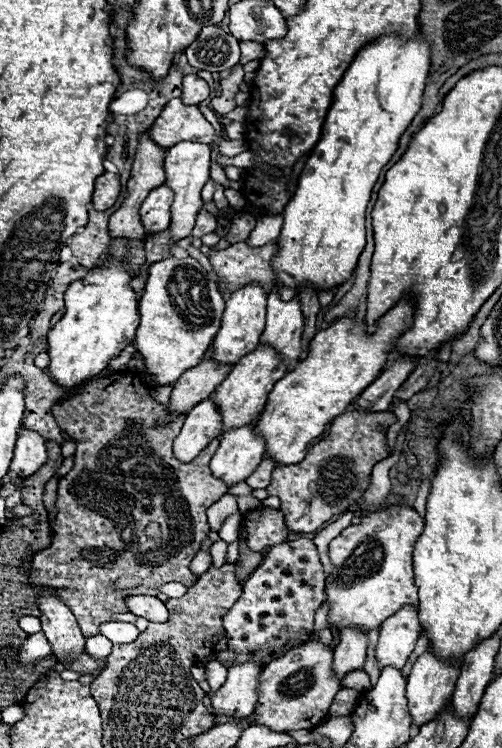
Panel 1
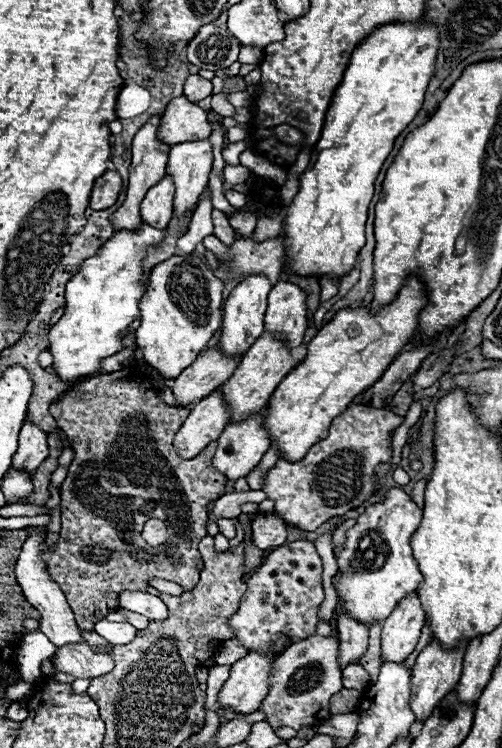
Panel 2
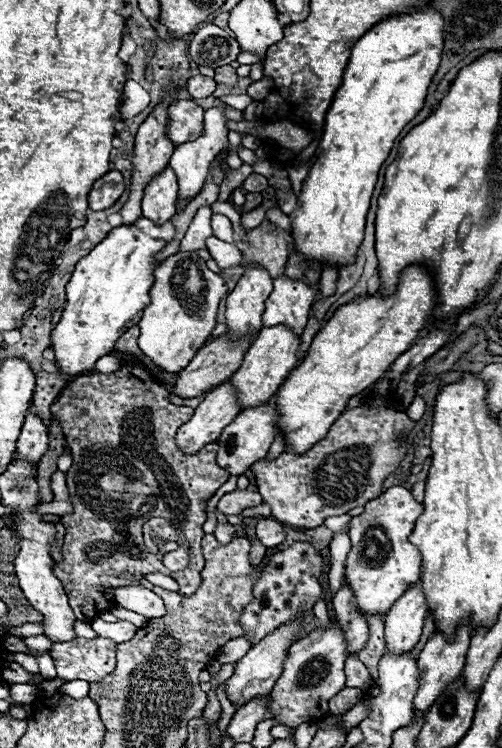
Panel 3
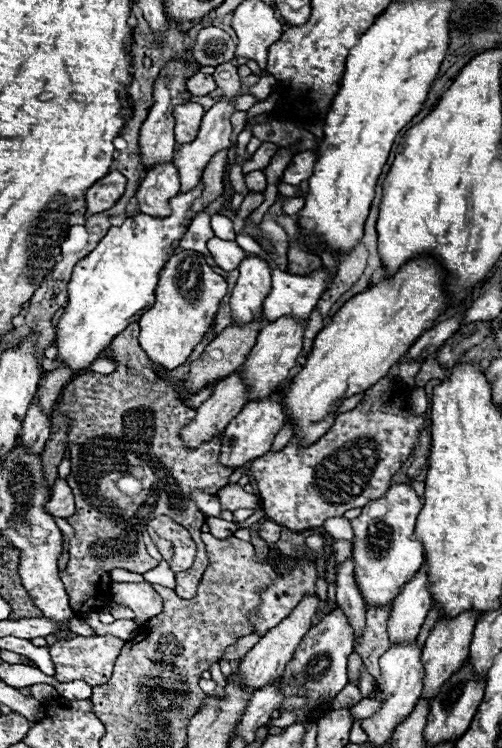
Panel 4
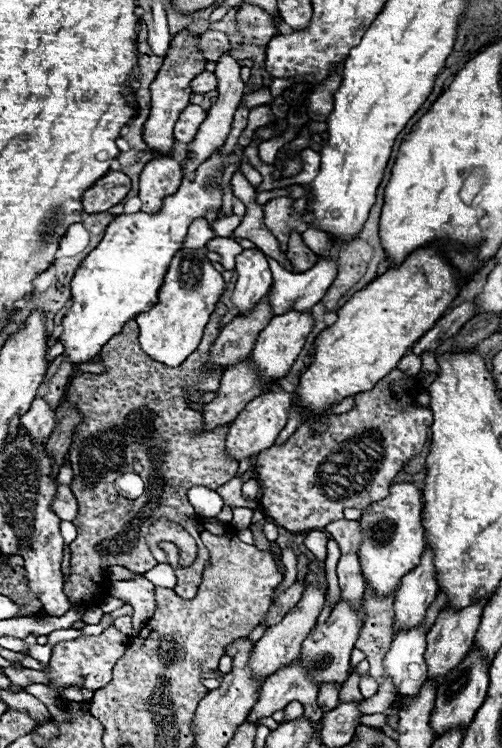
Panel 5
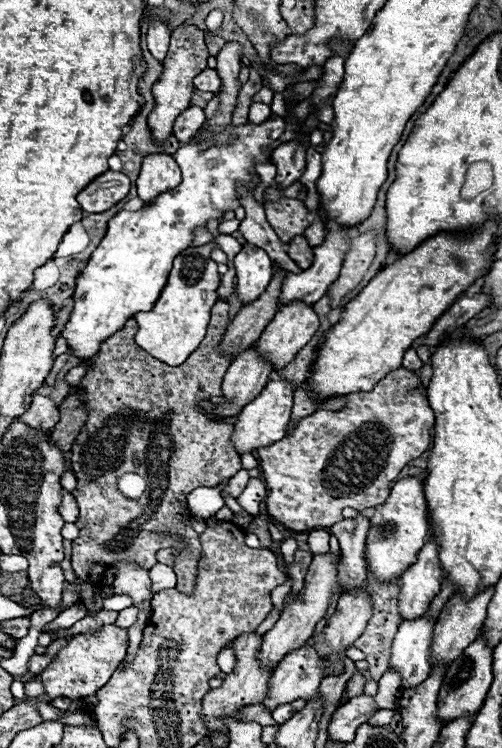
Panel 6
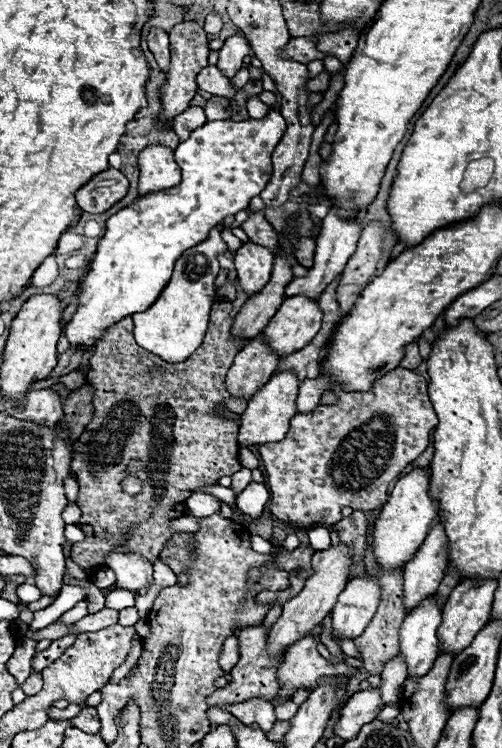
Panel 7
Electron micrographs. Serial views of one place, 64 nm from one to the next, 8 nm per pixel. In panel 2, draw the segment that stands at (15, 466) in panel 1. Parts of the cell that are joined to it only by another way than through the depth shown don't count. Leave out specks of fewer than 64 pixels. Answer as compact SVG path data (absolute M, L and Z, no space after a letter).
M26 420L20 436L18 436L18 450L12 460L12 468L28 468L28 472L36 470L38 464L48 456L46 434L32 422Z

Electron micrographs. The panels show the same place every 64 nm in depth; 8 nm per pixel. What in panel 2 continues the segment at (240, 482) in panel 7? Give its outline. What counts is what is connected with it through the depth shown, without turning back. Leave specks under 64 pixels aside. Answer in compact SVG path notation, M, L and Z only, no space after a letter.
M262 490L224 494L214 504L214 518L234 518L234 516L240 516L242 514L242 504L246 504L246 502L260 504L262 500L266 500L266 494Z

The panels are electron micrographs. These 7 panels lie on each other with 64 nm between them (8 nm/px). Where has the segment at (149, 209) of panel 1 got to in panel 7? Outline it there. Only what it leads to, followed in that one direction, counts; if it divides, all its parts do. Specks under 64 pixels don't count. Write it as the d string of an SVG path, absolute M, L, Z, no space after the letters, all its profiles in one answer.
M152 144L138 154L138 168L140 168L140 194L156 192L156 188L170 188L172 184L180 184L180 168L174 162L174 150L164 144Z

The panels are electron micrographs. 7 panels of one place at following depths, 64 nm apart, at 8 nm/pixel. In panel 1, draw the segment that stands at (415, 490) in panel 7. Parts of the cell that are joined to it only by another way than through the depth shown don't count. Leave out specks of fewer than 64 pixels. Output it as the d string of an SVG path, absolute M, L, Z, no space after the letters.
M392 502L388 508L366 512L358 526L344 528L330 542L334 574L330 576L330 584L326 578L326 598L330 602L328 626L332 630L352 624L368 632L368 628L378 628L388 616L396 614L400 606L418 604L412 550L422 528L424 520L414 508Z

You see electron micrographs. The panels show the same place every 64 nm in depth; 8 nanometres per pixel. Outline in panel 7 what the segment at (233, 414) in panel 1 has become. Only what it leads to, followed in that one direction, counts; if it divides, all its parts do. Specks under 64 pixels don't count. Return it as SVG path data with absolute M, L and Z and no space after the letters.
M304 294L288 296L264 328L264 336L278 356L288 356L288 352L296 352L296 348L308 344L320 330L320 324L322 310L316 300L310 300Z

